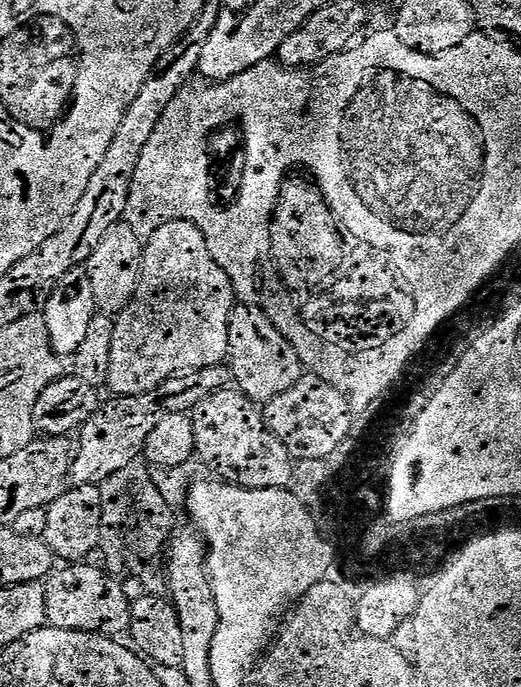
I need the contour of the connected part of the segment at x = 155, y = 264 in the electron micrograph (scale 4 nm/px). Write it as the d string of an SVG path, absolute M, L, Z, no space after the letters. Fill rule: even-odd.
M175 220L158 230L154 230L152 236L147 237L144 246L144 257L142 258L142 274L138 282L138 290L120 315L115 317L113 344L110 346L110 366L108 370L108 381L106 388L112 392L113 397L118 396L137 396L146 394L158 386L162 386L168 380L173 380L175 376L183 376L190 372L197 372L203 368L218 368L228 360L228 327L230 326L230 314L234 305L237 303L236 292L232 289L233 277L229 273L223 272L214 262L214 258L208 249L206 238L200 230L188 220Z

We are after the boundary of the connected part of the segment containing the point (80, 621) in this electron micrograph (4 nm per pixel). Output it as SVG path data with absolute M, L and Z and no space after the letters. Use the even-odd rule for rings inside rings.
M72 562L61 568L64 568L61 572L53 571L44 584L46 614L51 627L75 632L98 632L113 638L123 637L123 632L125 635L131 629L130 596L124 593L115 575L109 574L103 567L95 568L92 562Z

